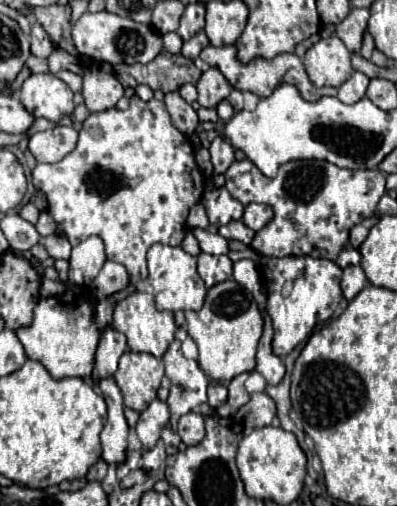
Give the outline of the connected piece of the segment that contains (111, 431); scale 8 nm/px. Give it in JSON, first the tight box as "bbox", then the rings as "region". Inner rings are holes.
{"bbox":[98,378,128,464],"region":[[[112,378],[100,380],[98,386],[108,404],[108,418],[100,434],[102,458],[106,458],[106,464],[122,464],[122,458],[126,458],[128,448],[128,422],[124,418],[122,394]]]}

